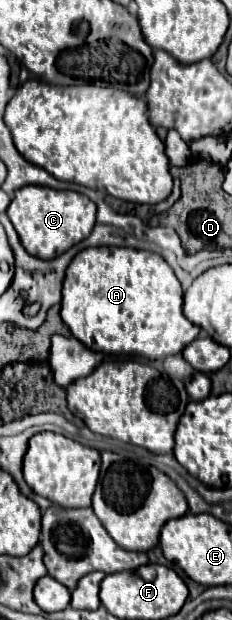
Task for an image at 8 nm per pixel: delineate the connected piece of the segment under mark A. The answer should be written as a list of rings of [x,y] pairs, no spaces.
[[[90,247],[80,251],[66,271],[62,289],[62,319],[70,333],[94,351],[108,355],[138,355],[156,361],[180,353],[200,333],[200,327],[184,317],[182,303],[184,289],[172,267],[160,255],[120,247]]]

